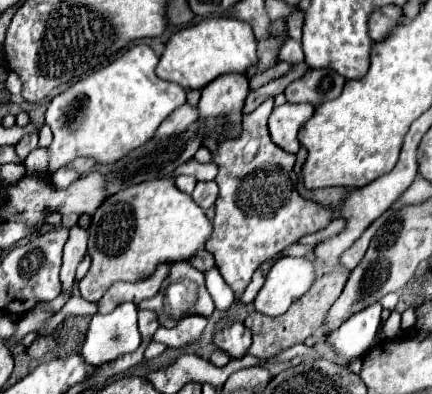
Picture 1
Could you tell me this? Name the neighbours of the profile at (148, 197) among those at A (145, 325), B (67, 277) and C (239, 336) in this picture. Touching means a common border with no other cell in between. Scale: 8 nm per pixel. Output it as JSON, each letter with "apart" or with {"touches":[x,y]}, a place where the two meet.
{"A":"apart","B":{"touches":[87,240]},"C":"apart"}

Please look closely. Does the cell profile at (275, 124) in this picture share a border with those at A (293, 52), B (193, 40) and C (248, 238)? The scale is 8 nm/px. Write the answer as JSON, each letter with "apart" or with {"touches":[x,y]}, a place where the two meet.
{"A":"apart","B":"apart","C":{"touches":[270,136]}}

